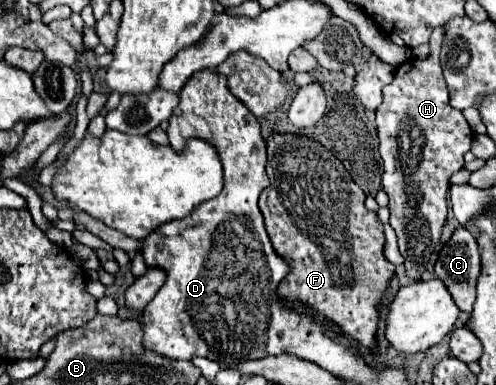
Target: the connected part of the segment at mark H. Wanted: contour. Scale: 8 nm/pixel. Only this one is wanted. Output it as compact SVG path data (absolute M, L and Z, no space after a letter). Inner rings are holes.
M436 28L430 38L430 56L424 60L406 60L402 66L396 68L394 80L382 90L382 104L376 110L376 128L380 138L380 156L384 160L384 174L382 174L382 188L388 194L388 208L390 208L390 226L398 236L400 254L404 256L406 276L412 280L420 280L426 264L440 242L442 226L446 222L446 198L450 192L450 176L464 166L464 152L470 150L472 144L472 130L462 116L460 110L452 108L448 102L448 88L442 76L440 66L440 46L444 40L444 28Z

